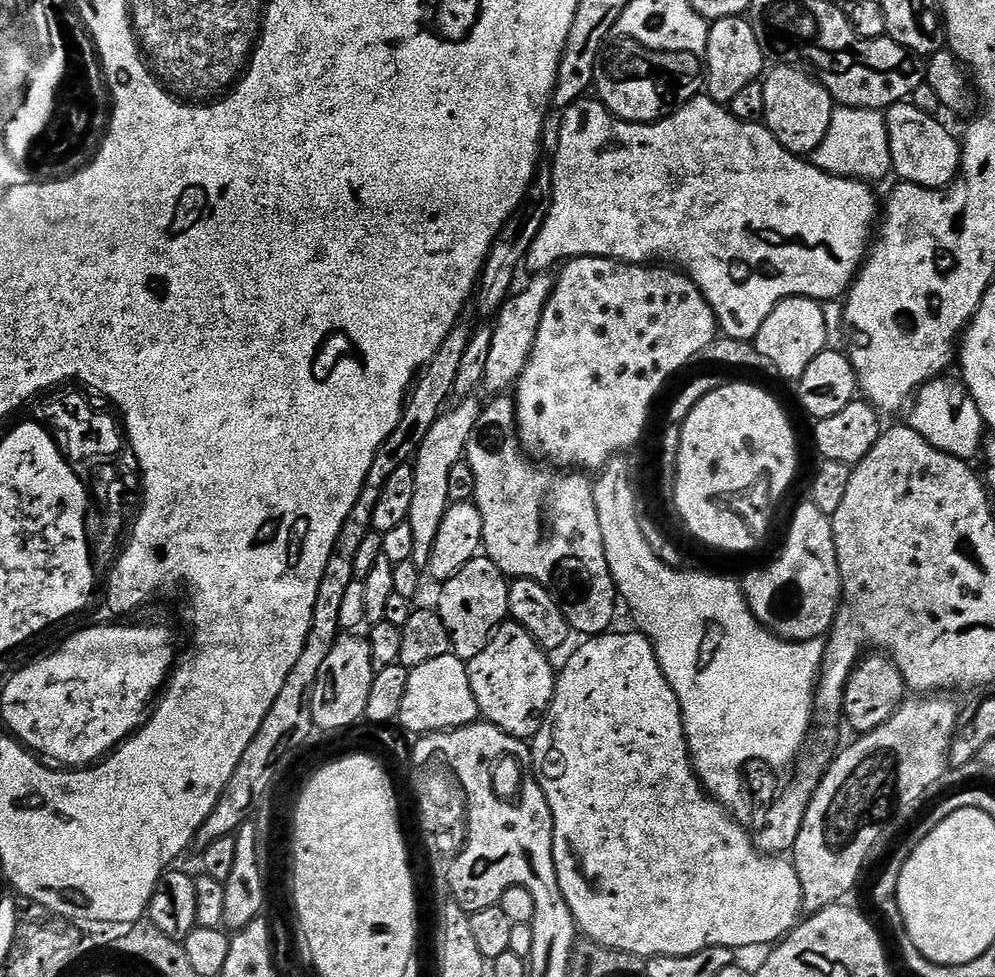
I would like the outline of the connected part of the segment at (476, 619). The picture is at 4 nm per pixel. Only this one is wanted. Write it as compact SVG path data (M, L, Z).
M481 554L466 562L454 578L443 581L438 611L446 630L450 634L452 652L465 662L478 658L486 650L492 633L509 619L509 577L487 554Z

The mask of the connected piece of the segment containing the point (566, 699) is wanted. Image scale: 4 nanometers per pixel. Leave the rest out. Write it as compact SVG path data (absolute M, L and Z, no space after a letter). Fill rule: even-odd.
M609 630L602 636L589 636L583 641L581 648L574 658L566 664L566 668L558 672L556 677L556 693L552 699L552 704L544 716L544 724L536 732L530 741L532 750L532 771L536 773L536 781L544 791L546 802L552 811L552 821L554 822L554 870L558 874L558 886L562 890L562 898L566 898L566 906L570 906L573 918L576 919L576 927L589 941L601 944L602 947L612 948L615 951L628 952L630 955L638 955L643 958L653 956L689 956L698 954L698 950L718 946L719 948L737 949L742 946L757 945L759 943L775 945L784 939L793 928L796 927L802 916L804 899L802 898L802 884L798 882L796 867L787 859L778 856L765 856L756 848L753 837L747 832L734 817L731 816L729 809L721 804L715 796L709 796L700 779L696 777L696 769L692 766L692 761L688 754L688 739L684 737L684 719L680 713L680 703L662 670L662 666L656 657L656 651L652 643L644 637L644 633L639 630L632 632L616 632Z

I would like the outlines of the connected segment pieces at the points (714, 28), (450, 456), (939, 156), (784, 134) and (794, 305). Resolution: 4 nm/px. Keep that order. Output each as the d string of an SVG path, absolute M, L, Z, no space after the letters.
M727 16L721 20L711 21L703 82L709 100L726 106L743 87L760 80L765 72L766 57L762 48L758 46L758 38L754 38L752 23L748 19L744 16Z
M464 398L454 404L441 412L438 419L430 426L430 432L426 434L426 438L422 438L420 449L410 464L414 478L414 502L410 502L407 524L414 534L411 560L421 570L428 567L430 550L434 548L434 538L438 538L438 526L442 526L442 518L450 503L447 496L450 470L467 453L470 434L474 430L474 422L480 416L482 407L481 401L476 401L476 398Z
M911 102L894 104L886 112L889 134L890 158L892 159L892 172L908 184L917 184L920 190L944 190L960 175L960 149L961 141L952 137L952 132L943 124L943 119L922 114L918 106Z
M782 63L772 67L767 69L762 80L766 90L763 123L787 152L794 152L801 158L807 157L819 146L830 127L834 101L831 94L804 69Z
M791 296L770 310L770 314L762 322L762 330L758 330L754 345L762 358L769 360L771 367L789 382L795 382L806 374L806 366L818 358L829 347L828 320L824 317L825 305L819 300L811 300L805 296Z

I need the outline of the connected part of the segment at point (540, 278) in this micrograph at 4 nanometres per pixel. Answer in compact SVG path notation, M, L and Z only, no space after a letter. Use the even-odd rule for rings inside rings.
M536 274L531 277L532 281L525 286L524 289L513 291L512 295L509 296L508 301L500 308L500 311L496 313L494 317L494 323L491 325L492 337L490 338L490 352L486 354L485 370L484 370L484 383L482 385L483 391L486 390L488 394L504 394L509 391L515 385L516 379L522 374L522 370L526 370L526 362L530 358L530 350L532 349L532 343L536 337L536 323L540 321L540 311L544 308L544 301L548 299L549 292L552 291L552 285L554 283L553 277L548 274Z

